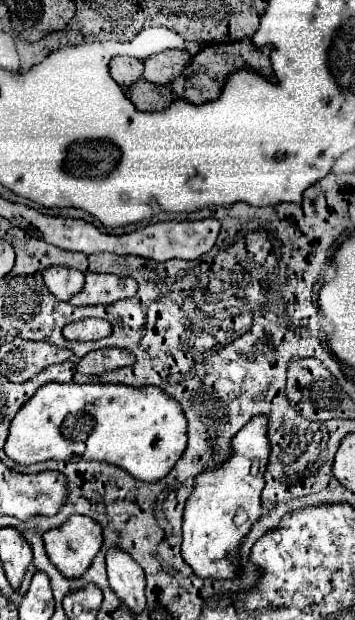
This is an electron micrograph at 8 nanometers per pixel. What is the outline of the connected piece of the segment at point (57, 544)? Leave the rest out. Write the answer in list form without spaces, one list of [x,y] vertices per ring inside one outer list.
[[[70,515],[60,527],[44,533],[50,561],[64,577],[82,577],[102,547],[102,527],[88,515]]]

